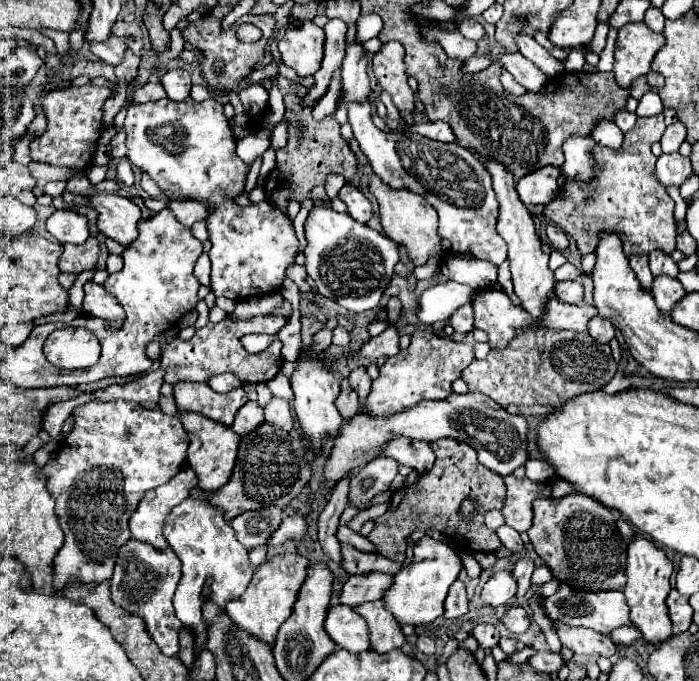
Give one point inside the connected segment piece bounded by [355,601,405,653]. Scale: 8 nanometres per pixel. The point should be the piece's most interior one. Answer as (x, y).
(386, 635)

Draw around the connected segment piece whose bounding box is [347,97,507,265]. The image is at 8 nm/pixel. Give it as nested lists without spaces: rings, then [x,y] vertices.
[[[367,97],[361,103],[347,103],[347,115],[349,115],[351,129],[355,133],[355,139],[359,141],[359,147],[369,159],[373,171],[389,187],[395,187],[395,189],[405,187],[409,191],[423,195],[427,203],[431,203],[439,213],[439,235],[451,243],[451,249],[455,253],[473,255],[477,259],[485,259],[495,265],[501,265],[507,259],[507,251],[503,251],[503,241],[499,241],[499,235],[495,229],[499,205],[491,189],[489,187],[485,189],[485,175],[489,175],[489,171],[485,171],[485,165],[477,155],[473,155],[471,151],[463,149],[457,143],[439,143],[439,141],[421,137],[417,133],[391,133],[391,131],[377,129],[375,123],[371,121],[371,97]]]

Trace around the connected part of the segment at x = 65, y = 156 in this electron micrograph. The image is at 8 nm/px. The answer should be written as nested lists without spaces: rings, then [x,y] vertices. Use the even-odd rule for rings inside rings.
[[[81,85],[69,89],[51,91],[43,99],[43,111],[47,115],[47,131],[31,141],[31,159],[47,165],[69,167],[77,171],[85,171],[93,165],[91,147],[97,143],[103,131],[103,103],[109,99],[109,87]]]

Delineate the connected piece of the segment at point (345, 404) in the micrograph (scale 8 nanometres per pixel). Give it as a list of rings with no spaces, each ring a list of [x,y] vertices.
[[[347,379],[341,381],[341,393],[339,393],[339,399],[337,399],[337,409],[341,411],[341,415],[345,419],[351,419],[357,409],[359,409],[359,399],[357,399],[357,393],[349,387]]]

